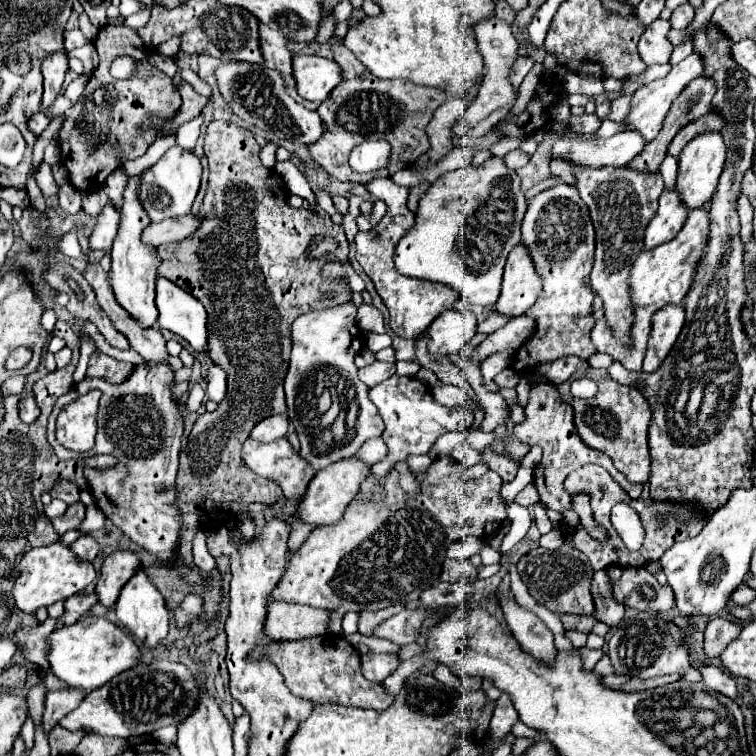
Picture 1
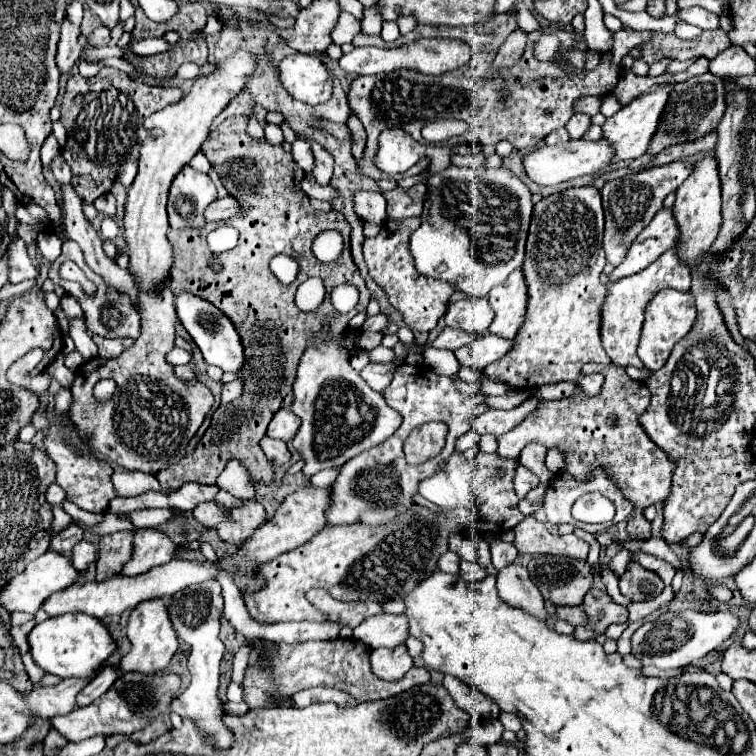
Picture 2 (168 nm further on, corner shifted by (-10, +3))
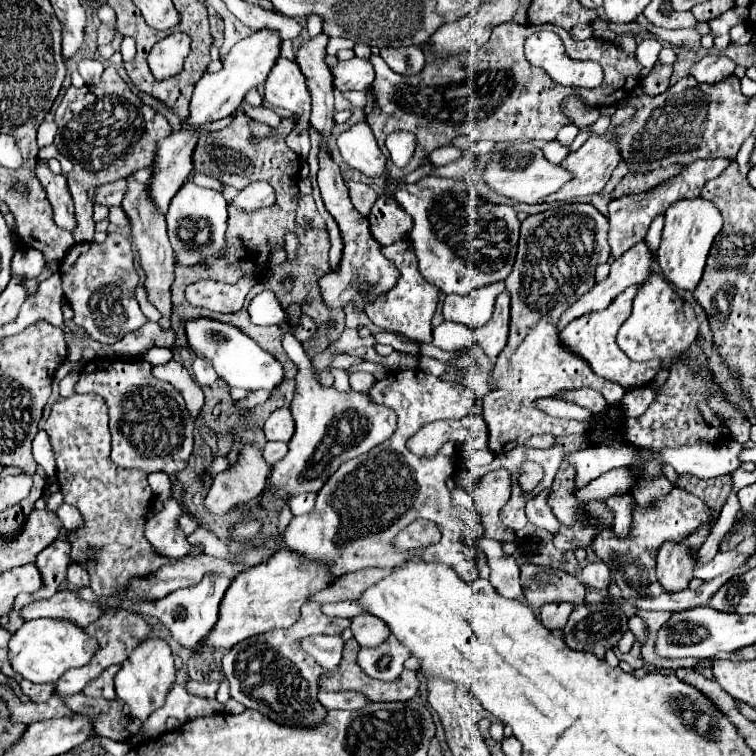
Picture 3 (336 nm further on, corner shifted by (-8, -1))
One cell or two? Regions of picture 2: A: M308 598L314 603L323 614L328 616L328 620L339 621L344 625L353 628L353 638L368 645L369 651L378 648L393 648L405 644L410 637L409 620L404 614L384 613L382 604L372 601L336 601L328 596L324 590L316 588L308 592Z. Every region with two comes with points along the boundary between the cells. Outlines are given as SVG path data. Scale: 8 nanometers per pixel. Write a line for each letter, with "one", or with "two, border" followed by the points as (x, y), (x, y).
A: two, border (383, 613), (380, 612), (368, 616), (353, 628)

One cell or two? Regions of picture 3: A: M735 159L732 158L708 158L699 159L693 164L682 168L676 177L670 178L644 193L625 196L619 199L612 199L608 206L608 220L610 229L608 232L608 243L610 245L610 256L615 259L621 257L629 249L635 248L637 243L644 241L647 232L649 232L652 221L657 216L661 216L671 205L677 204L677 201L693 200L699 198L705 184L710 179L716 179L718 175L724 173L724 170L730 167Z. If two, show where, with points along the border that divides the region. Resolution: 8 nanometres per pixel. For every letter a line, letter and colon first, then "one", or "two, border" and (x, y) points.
A: one

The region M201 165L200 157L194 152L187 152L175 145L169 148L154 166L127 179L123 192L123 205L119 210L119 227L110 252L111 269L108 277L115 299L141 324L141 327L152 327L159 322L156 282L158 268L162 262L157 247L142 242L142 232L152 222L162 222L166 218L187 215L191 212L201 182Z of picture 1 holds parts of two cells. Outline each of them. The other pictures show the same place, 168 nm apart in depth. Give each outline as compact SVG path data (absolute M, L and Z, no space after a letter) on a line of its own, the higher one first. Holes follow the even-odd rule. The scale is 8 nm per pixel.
M175 145L154 166L140 174L139 197L152 222L162 222L166 218L191 212L201 182L201 165L200 157L194 152L187 152Z
M140 174L128 177L123 192L123 205L120 208L119 227L113 240L110 252L111 269L108 272L110 284L115 299L122 308L137 320L141 327L152 327L159 322L159 313L156 306L156 282L161 258L157 247L142 242L142 232L152 223L146 214L139 197Z

